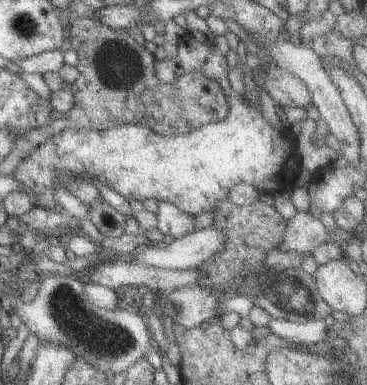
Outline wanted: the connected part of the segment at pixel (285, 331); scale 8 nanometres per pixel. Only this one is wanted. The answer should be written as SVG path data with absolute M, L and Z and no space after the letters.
M272 317L267 328L294 347L308 347L317 344L322 342L327 334L331 334L324 320L308 319L307 322L292 322Z

